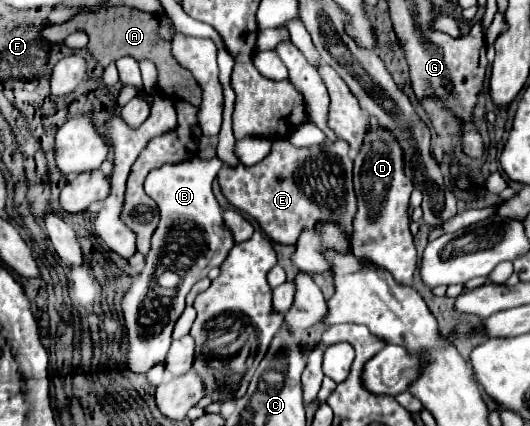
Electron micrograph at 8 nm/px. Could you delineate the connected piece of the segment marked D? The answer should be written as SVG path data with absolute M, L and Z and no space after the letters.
M372 127L370 131L372 133L364 137L364 145L360 147L354 159L354 189L358 197L358 213L354 217L354 241L352 241L354 255L372 261L378 267L388 269L396 277L396 281L410 285L418 261L416 247L410 233L410 215L408 215L410 193L414 191L414 185L412 181L408 181L408 175L404 173L404 151L396 141L396 137L392 137L392 131L378 129L378 127Z

